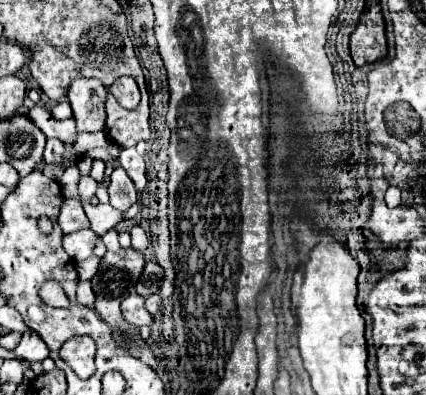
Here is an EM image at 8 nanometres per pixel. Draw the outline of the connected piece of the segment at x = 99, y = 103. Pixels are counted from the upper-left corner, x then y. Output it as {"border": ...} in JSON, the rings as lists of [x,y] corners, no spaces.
{"border":[[[74,79],[68,89],[68,101],[74,111],[78,131],[102,131],[106,121],[104,111],[106,87],[98,79]]]}

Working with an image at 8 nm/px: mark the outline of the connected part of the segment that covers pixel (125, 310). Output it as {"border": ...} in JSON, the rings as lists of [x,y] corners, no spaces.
{"border":[[[132,293],[122,301],[122,315],[136,327],[152,325],[152,315],[144,309],[144,297],[140,297],[138,293]]]}

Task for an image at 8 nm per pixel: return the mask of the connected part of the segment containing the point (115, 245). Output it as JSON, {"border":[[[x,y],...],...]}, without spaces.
{"border":[[[110,229],[104,236],[102,236],[102,241],[108,251],[118,252],[121,249],[118,240],[118,232],[115,229]]]}

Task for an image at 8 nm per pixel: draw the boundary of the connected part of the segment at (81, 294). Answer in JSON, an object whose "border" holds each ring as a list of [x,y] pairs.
{"border":[[[80,281],[78,283],[76,301],[80,305],[86,305],[86,307],[92,307],[94,305],[94,293],[92,293],[92,287],[90,287],[90,281]]]}

